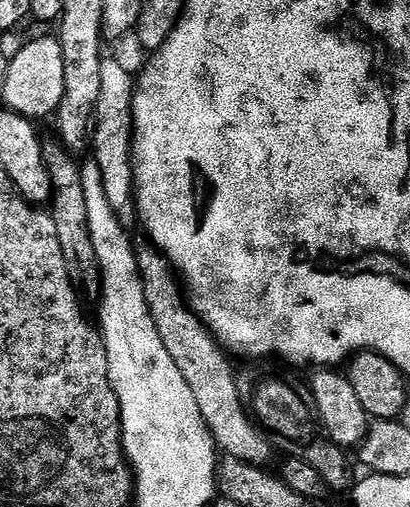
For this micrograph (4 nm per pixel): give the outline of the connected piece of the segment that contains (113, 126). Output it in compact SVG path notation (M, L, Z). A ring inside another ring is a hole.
M111 58L103 61L100 76L100 95L97 100L97 108L92 124L92 150L94 146L96 152L94 161L101 170L101 178L104 180L104 190L105 195L108 196L108 202L112 204L112 208L117 213L118 219L125 226L132 226L132 224L135 225L137 223L137 209L133 200L133 102L135 89L136 80L132 74L123 70Z

